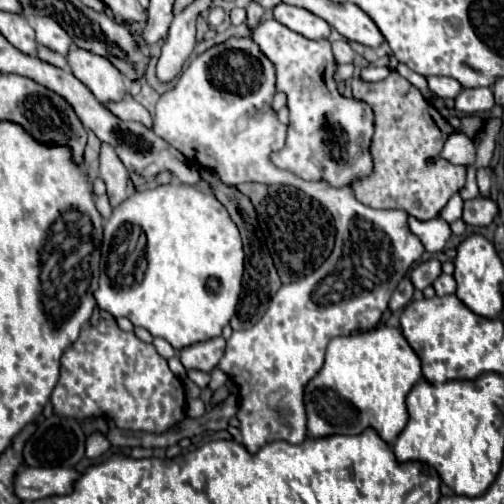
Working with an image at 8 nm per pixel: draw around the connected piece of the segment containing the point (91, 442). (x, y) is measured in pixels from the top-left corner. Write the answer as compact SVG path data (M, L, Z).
M95 432L89 440L87 440L87 458L99 458L101 454L105 454L111 448L111 442L101 436L99 432Z

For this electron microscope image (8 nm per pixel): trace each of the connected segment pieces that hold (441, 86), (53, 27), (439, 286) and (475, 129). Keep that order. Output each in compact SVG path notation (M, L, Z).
M429 76L427 82L429 88L441 98L457 98L457 94L461 94L463 90L463 86L455 78L447 78L447 76Z
M39 16L35 18L35 32L37 32L37 42L59 52L59 54L67 54L69 46L71 46L71 38L69 34L49 16Z
M441 274L435 282L433 282L437 296L445 296L445 294L455 294L455 278L449 274Z
M463 116L459 130L463 134L471 134L471 138L475 138L483 130L483 118L479 118L479 116Z

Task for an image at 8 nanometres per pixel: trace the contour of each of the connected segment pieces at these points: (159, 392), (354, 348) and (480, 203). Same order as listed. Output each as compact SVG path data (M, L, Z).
M99 318L97 324L85 324L79 338L61 356L59 384L51 396L53 412L61 418L75 418L79 422L87 418L111 418L117 428L133 432L163 434L175 424L187 418L185 412L185 390L181 380L169 370L167 360L161 358L153 344L141 342L133 332L123 332L113 318Z
M379 326L369 332L359 332L355 336L333 338L325 352L323 368L305 386L305 412L307 412L307 434L309 438L327 438L333 434L357 436L367 428L377 430L377 434L391 444L409 420L405 398L409 390L421 380L421 360L407 344L405 336L391 326Z
M473 198L465 202L463 220L471 226L489 226L499 216L499 208L491 198Z

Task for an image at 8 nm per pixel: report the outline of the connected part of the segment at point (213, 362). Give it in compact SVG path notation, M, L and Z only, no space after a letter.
M217 336L207 342L199 342L181 350L181 362L187 370L195 368L201 372L211 372L217 368L221 356L225 352L225 338Z

